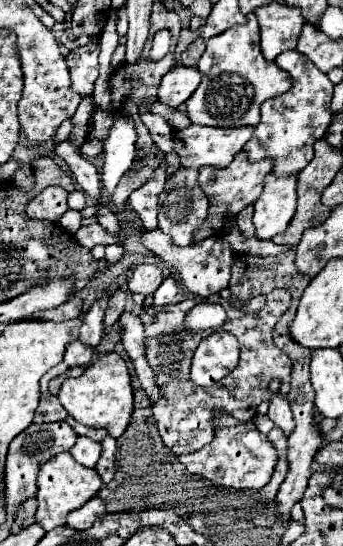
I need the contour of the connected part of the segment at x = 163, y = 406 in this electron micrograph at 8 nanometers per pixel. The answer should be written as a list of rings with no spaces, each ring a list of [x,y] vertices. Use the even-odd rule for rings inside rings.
[[[275,289],[267,295],[267,303],[259,311],[237,311],[229,301],[221,299],[219,295],[211,295],[211,303],[223,305],[227,311],[227,319],[223,323],[223,331],[229,331],[237,337],[241,345],[241,359],[235,371],[221,381],[217,381],[211,387],[195,387],[189,377],[191,369],[191,355],[195,353],[195,347],[205,337],[203,333],[185,333],[185,315],[189,309],[193,309],[199,301],[199,297],[183,299],[181,303],[173,303],[167,307],[149,307],[141,311],[141,321],[145,325],[145,355],[151,363],[151,369],[155,371],[159,387],[163,387],[163,399],[157,399],[151,403],[153,419],[157,421],[159,435],[163,443],[175,453],[185,455],[199,451],[201,447],[209,445],[213,439],[213,413],[215,411],[227,411],[233,417],[239,417],[239,421],[249,421],[257,415],[257,405],[261,401],[271,399],[269,381],[281,379],[283,387],[279,391],[281,397],[287,397],[291,389],[291,357],[281,351],[273,343],[273,327],[279,321],[279,317],[289,309],[291,295],[283,289]]]

